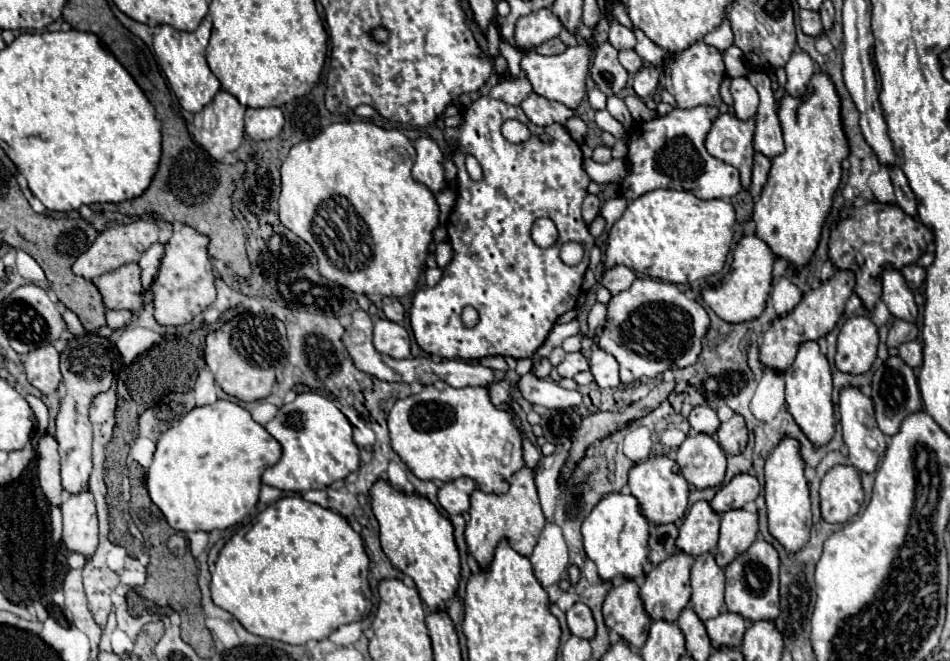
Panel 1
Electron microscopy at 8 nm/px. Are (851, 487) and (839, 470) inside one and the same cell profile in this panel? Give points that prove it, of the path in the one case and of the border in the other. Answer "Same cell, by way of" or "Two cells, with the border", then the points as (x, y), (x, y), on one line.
Same cell, by way of (850, 477)

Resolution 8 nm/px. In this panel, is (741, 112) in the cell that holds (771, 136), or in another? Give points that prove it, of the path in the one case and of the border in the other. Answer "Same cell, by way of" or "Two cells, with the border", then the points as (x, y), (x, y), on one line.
Two cells, with the border (747, 77), (750, 80), (750, 83), (756, 88), (756, 91), (759, 93), (759, 107), (757, 108), (757, 115), (755, 116), (755, 118)

